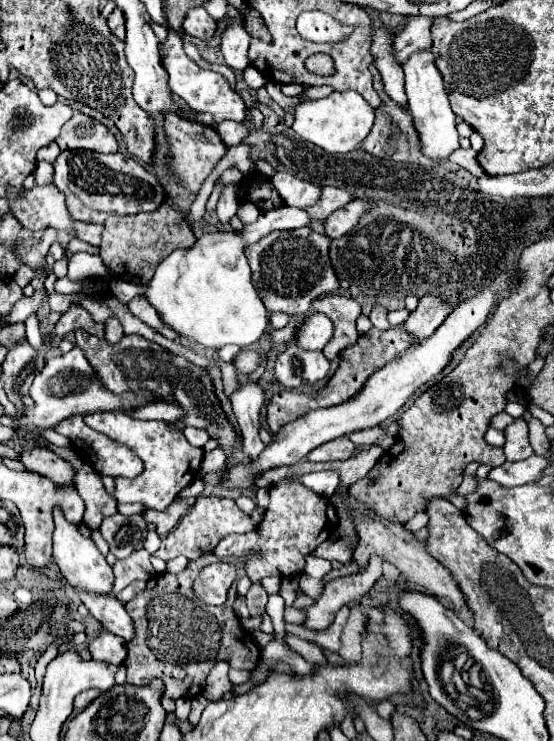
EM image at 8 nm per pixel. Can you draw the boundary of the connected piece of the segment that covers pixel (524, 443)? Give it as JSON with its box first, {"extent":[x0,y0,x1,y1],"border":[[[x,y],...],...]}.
{"extent":[503,417,533,461],"border":[[[523,417],[515,419],[507,429],[505,429],[507,441],[503,445],[507,461],[521,461],[533,455],[533,449],[529,445],[529,429],[527,421]]]}

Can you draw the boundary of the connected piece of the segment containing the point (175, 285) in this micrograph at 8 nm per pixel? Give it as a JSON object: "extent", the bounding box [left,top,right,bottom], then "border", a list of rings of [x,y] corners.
{"extent":[115,205,313,349],"border":[[[285,205],[263,211],[255,223],[243,227],[243,233],[211,231],[201,235],[191,249],[173,251],[159,263],[155,277],[147,287],[129,285],[115,289],[115,293],[137,293],[147,297],[147,301],[157,309],[161,321],[189,341],[213,349],[221,349],[223,345],[233,343],[243,349],[253,345],[267,327],[267,309],[251,283],[251,269],[245,257],[245,249],[271,231],[297,229],[311,223],[313,219],[297,207]]]}

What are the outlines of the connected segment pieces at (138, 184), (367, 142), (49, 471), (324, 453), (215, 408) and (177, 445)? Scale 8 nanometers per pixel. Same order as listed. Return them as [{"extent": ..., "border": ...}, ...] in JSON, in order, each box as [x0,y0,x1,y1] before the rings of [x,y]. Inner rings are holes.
[{"extent":[55,151,163,223],"border":[[[63,151],[55,163],[55,187],[65,195],[67,209],[75,221],[101,223],[109,215],[135,215],[155,211],[163,201],[163,187],[137,161],[123,153],[101,155],[93,151]]]},{"extent":[361,63,437,167],"border":[[[371,63],[371,75],[373,75],[373,87],[379,93],[379,97],[383,99],[383,103],[375,109],[375,125],[371,129],[371,133],[367,135],[367,139],[363,139],[361,149],[371,153],[377,159],[391,159],[391,161],[401,161],[401,163],[415,163],[415,165],[425,165],[425,167],[433,167],[437,165],[433,159],[427,159],[421,151],[419,151],[419,139],[417,139],[417,131],[411,127],[411,115],[407,115],[405,107],[395,103],[383,89],[383,81],[381,75],[375,67],[375,63]]]},{"extent":[17,447,75,483],"border":[[[25,447],[17,453],[17,457],[29,471],[55,479],[59,483],[71,483],[71,475],[75,475],[71,467],[63,463],[63,459],[55,457],[55,453],[41,447]]]},{"extent":[307,437,355,461],"border":[[[337,437],[329,443],[319,445],[313,449],[307,459],[309,461],[345,461],[355,453],[355,445],[347,437]]]},{"extent":[75,331,235,455],"border":[[[77,331],[75,337],[75,345],[85,351],[89,363],[95,367],[105,387],[111,387],[111,391],[115,393],[123,393],[135,387],[151,387],[151,391],[155,391],[157,395],[167,395],[167,401],[177,401],[187,413],[181,421],[177,421],[177,425],[207,429],[211,437],[219,439],[219,447],[223,447],[227,455],[231,453],[235,443],[235,431],[229,425],[225,413],[221,411],[221,405],[213,393],[211,377],[203,375],[205,369],[193,365],[183,357],[171,355],[165,347],[147,341],[141,335],[125,335],[117,343],[109,343],[107,339],[99,339],[85,331]]]},{"extent":[85,413,205,511],"border":[[[125,413],[87,415],[85,423],[91,429],[135,449],[145,463],[145,471],[139,477],[135,477],[135,479],[125,479],[125,477],[115,479],[115,483],[117,483],[115,497],[117,497],[119,503],[139,503],[141,501],[141,503],[147,503],[151,509],[163,511],[173,503],[175,495],[183,487],[187,487],[195,481],[195,477],[201,469],[201,459],[203,459],[203,453],[205,453],[203,447],[189,445],[189,441],[183,435],[183,429],[179,429],[173,423],[141,421],[141,419],[133,419]]]}]

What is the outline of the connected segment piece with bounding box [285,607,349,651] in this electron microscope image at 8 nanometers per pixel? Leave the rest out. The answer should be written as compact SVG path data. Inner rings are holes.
M343 607L337 613L337 617L333 619L333 623L323 631L313 631L313 629L307 629L303 625L291 625L291 623L285 623L285 631L291 635L297 635L299 639L317 643L319 647L323 647L327 651L337 651L339 649L339 637L341 637L345 623L347 623L347 617L349 617L349 607Z

